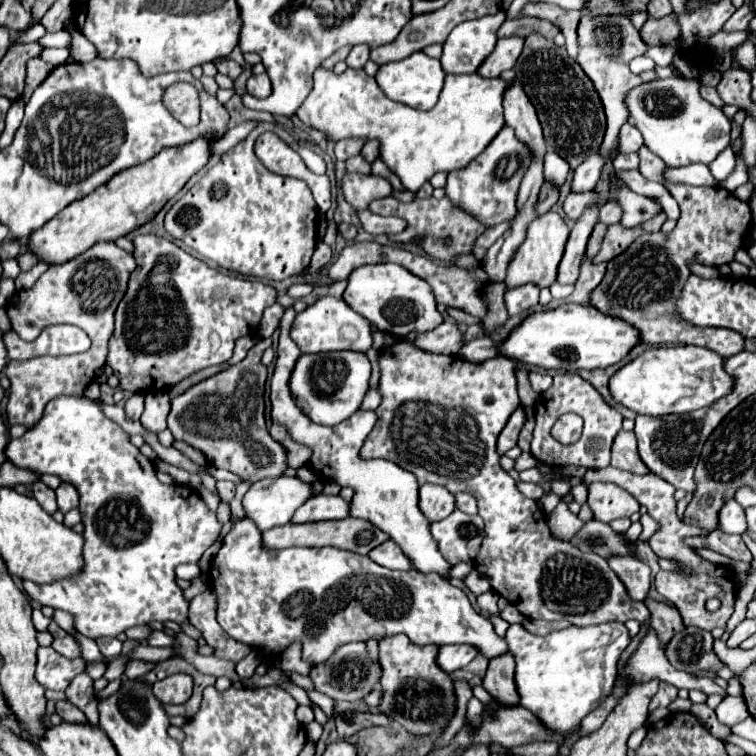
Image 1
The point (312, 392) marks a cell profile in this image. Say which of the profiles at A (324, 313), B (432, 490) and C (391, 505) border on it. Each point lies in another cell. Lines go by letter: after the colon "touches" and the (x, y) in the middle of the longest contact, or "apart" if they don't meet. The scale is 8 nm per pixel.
A: touches (335, 350)
B: apart
C: touches (303, 412)

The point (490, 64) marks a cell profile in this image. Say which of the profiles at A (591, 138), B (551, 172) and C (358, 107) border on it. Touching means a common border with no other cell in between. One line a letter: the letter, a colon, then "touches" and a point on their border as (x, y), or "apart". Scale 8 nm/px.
A: touches (520, 53)
B: apart
C: touches (486, 77)

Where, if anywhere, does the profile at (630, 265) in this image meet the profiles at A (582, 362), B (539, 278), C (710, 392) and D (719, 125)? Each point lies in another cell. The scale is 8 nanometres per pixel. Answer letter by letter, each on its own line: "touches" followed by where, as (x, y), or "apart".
A: touches (618, 318)
B: apart
C: touches (693, 345)
D: touches (656, 154)

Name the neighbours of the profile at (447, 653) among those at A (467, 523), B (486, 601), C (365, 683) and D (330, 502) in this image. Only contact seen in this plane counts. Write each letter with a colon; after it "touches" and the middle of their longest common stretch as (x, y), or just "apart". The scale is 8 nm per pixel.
A: apart
B: apart
C: apart
D: apart

